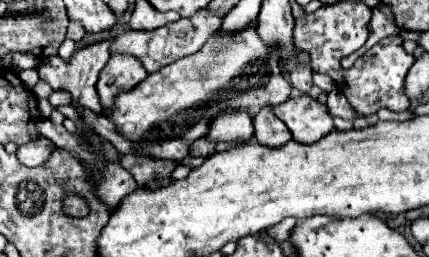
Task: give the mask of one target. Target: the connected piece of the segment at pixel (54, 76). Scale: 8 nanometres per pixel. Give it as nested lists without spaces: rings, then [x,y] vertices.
[[[105,40],[105,42],[91,44],[87,48],[77,50],[71,56],[71,62],[67,62],[67,64],[61,58],[47,58],[47,60],[41,60],[41,64],[37,66],[39,78],[49,82],[53,90],[65,90],[71,94],[71,106],[75,108],[79,118],[83,118],[83,110],[91,110],[93,114],[103,114],[103,108],[99,104],[99,96],[95,90],[95,82],[99,78],[99,72],[103,70],[103,66],[109,60],[109,46],[111,46],[111,40]]]

